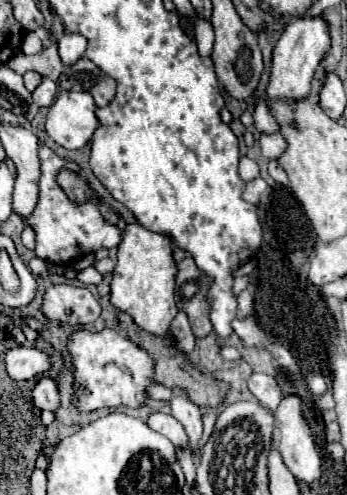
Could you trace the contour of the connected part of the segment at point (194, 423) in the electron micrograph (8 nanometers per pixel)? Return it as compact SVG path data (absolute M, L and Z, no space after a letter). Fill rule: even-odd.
M179 390L171 398L171 414L185 426L185 432L189 436L189 450L193 450L203 432L203 410L193 404L183 390Z

